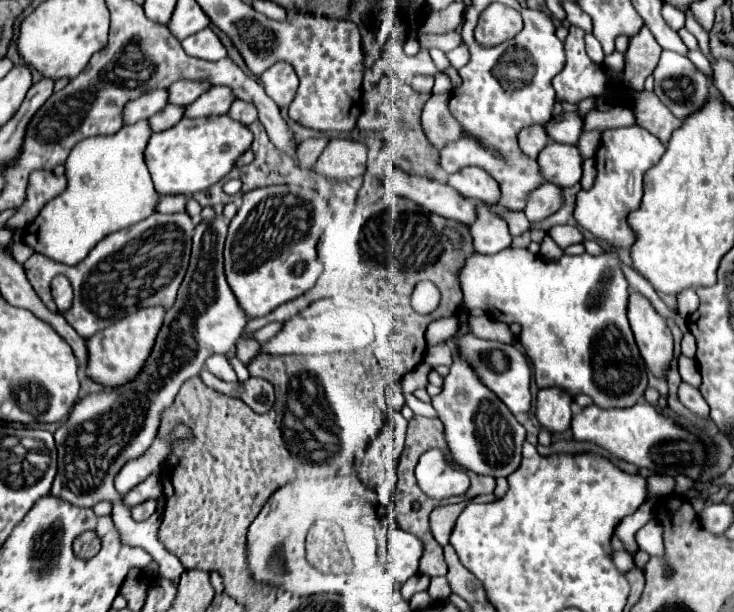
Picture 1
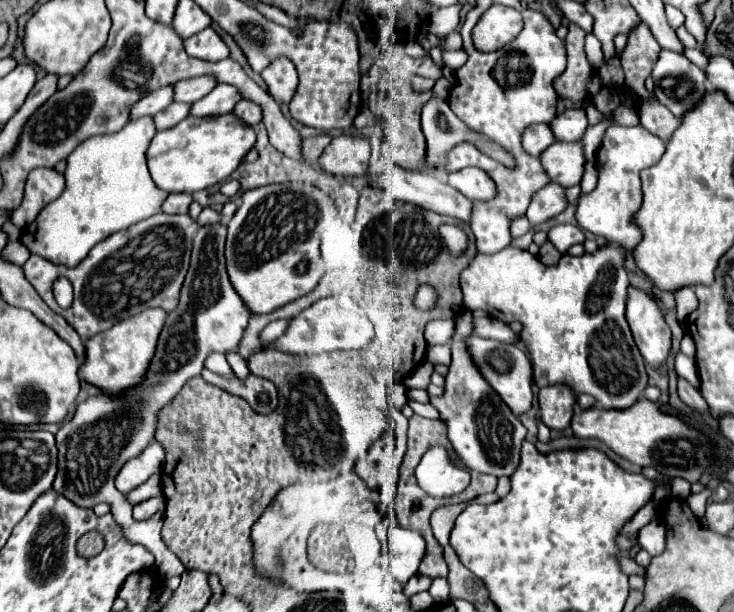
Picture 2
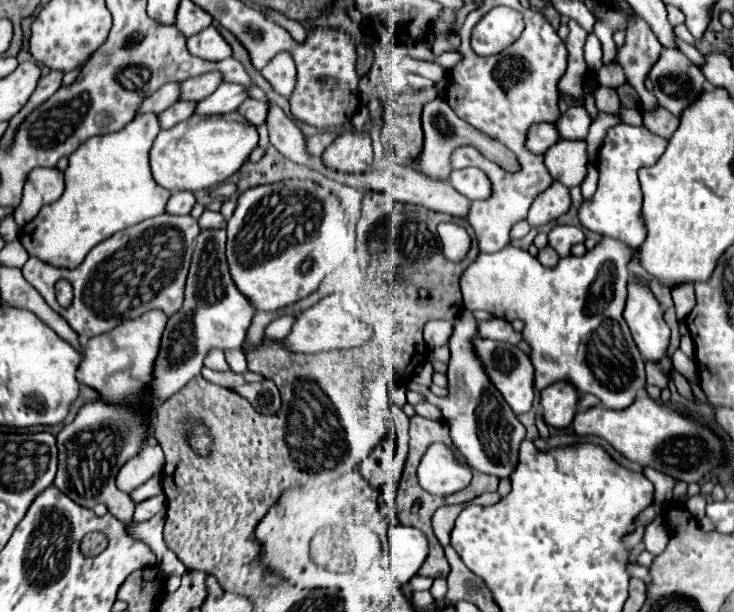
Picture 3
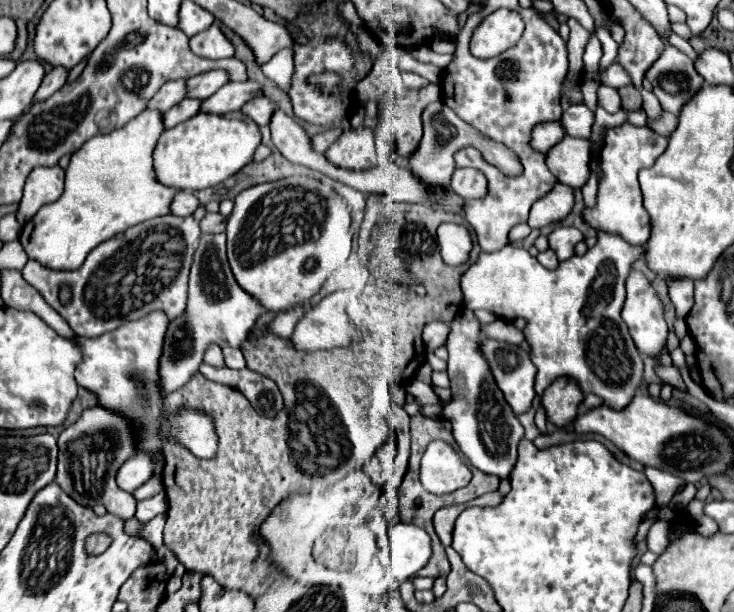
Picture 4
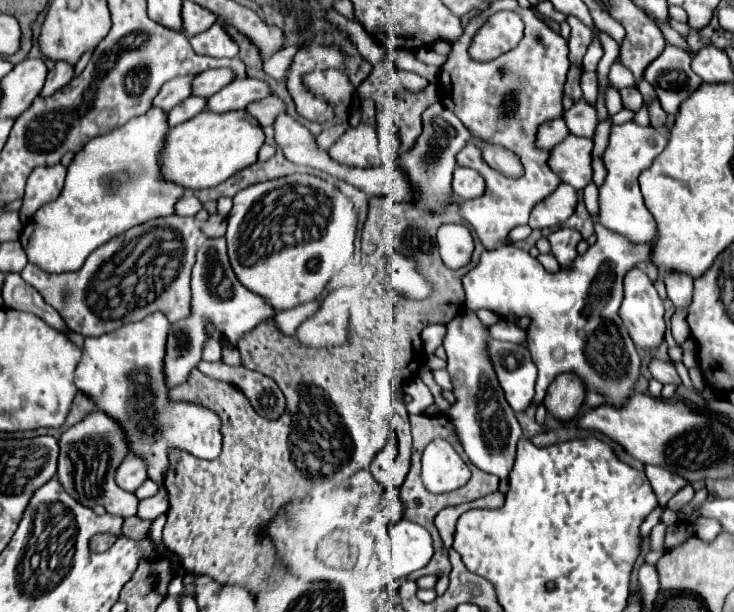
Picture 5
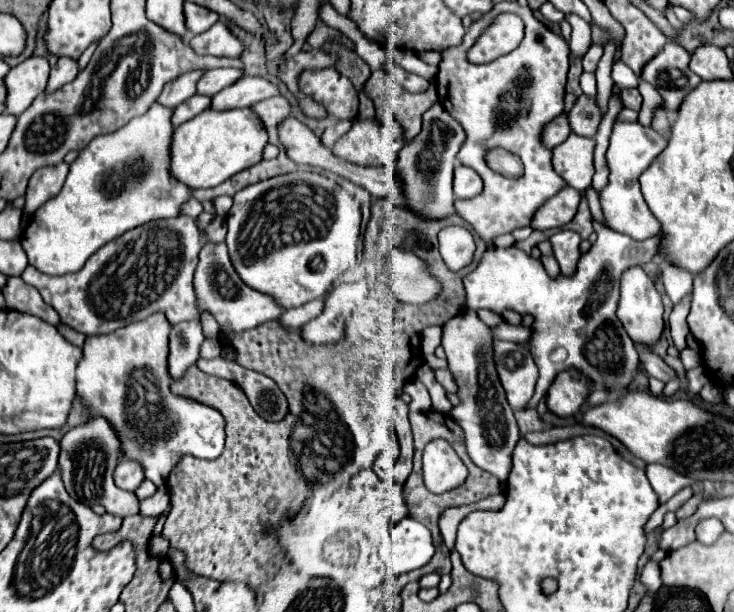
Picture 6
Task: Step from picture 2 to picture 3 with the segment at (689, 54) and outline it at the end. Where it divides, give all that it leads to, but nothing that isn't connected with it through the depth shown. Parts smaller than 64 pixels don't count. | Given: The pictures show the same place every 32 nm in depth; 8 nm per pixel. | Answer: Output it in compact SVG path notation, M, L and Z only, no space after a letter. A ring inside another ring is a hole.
M676 37L676 44L678 44L679 50L684 53L692 63L695 65L701 65L704 62L704 56L693 46L685 43Z

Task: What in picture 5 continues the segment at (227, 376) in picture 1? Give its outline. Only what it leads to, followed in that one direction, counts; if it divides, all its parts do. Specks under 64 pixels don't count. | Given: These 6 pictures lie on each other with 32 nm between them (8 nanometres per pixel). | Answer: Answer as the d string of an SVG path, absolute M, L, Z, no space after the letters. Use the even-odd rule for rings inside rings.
M214 339L208 340L202 352L202 359L208 362L218 362L222 359L222 346Z

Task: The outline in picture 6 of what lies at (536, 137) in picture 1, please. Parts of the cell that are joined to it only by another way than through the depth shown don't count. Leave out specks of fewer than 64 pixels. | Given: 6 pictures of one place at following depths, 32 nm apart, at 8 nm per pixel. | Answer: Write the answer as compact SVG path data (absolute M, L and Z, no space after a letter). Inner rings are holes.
M560 114L556 120L548 122L548 124L542 128L540 140L542 140L542 144L544 144L548 150L552 150L552 148L556 148L558 144L562 144L562 142L568 138L570 132L572 132L572 130L568 128L566 114Z

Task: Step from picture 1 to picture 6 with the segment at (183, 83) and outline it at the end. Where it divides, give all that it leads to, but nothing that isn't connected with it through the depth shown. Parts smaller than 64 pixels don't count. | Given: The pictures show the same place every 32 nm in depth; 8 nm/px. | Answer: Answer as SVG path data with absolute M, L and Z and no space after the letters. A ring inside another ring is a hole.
M218 68L218 70L206 70L202 78L196 82L196 94L202 96L214 96L228 84L234 84L242 72L236 72L236 68Z

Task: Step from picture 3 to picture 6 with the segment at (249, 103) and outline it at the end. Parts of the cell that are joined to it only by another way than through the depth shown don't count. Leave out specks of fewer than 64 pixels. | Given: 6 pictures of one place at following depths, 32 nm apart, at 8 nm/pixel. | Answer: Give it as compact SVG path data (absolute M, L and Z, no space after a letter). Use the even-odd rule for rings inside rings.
M274 96L274 98L262 100L262 102L258 102L258 104L252 104L250 110L260 116L260 120L262 120L262 124L264 124L266 130L276 128L276 124L278 124L282 118L290 116L290 104L288 104L282 96Z

